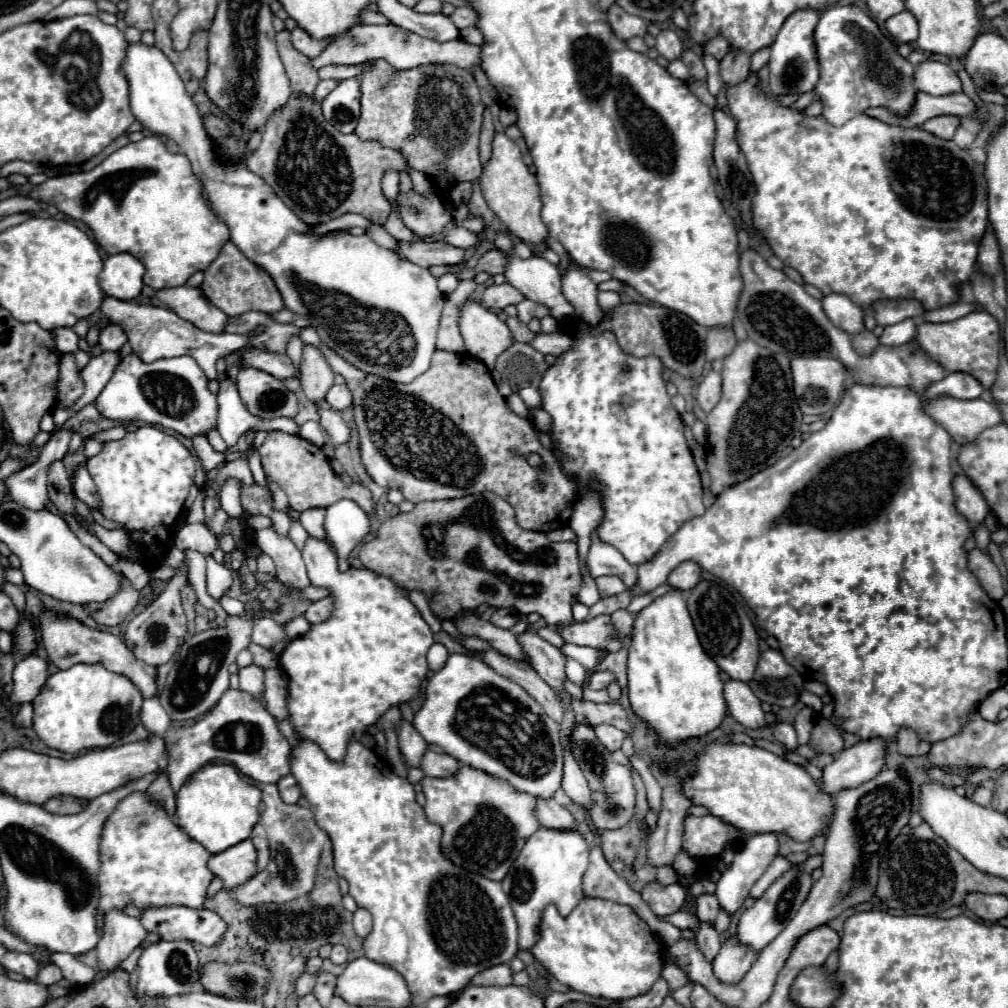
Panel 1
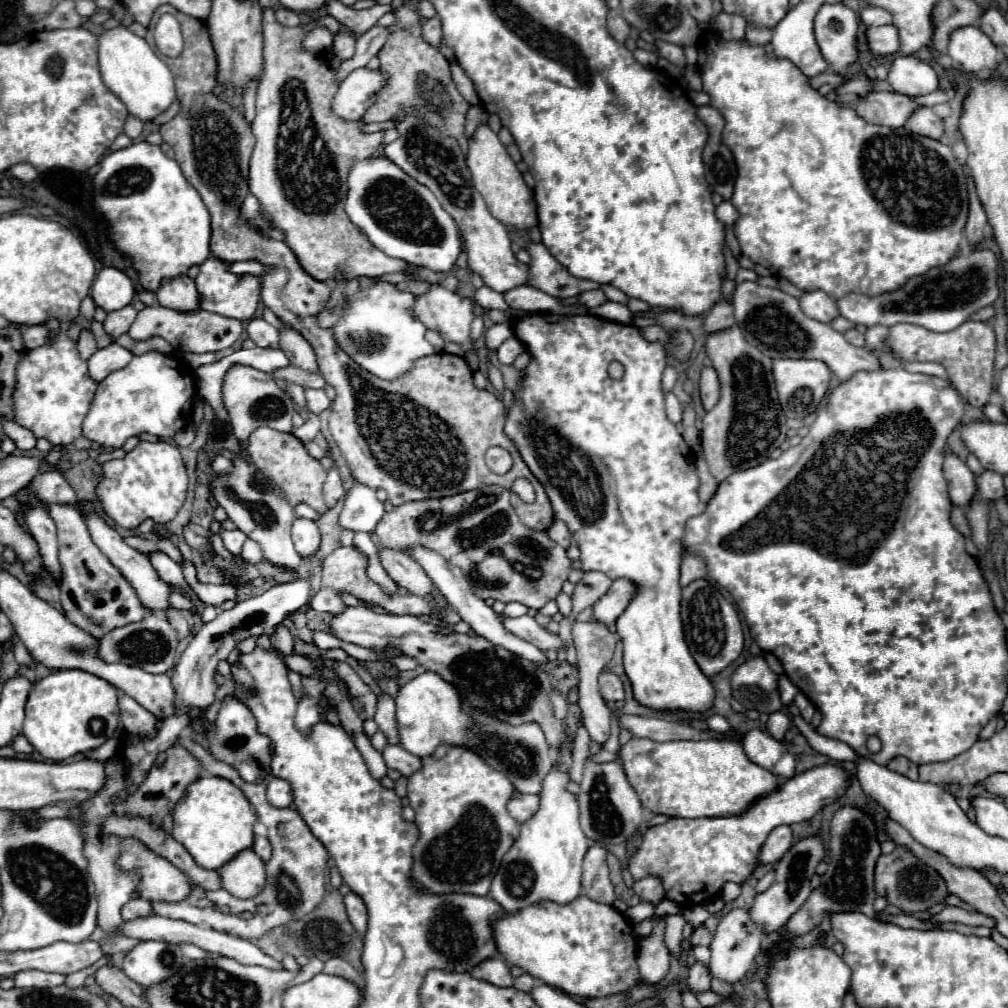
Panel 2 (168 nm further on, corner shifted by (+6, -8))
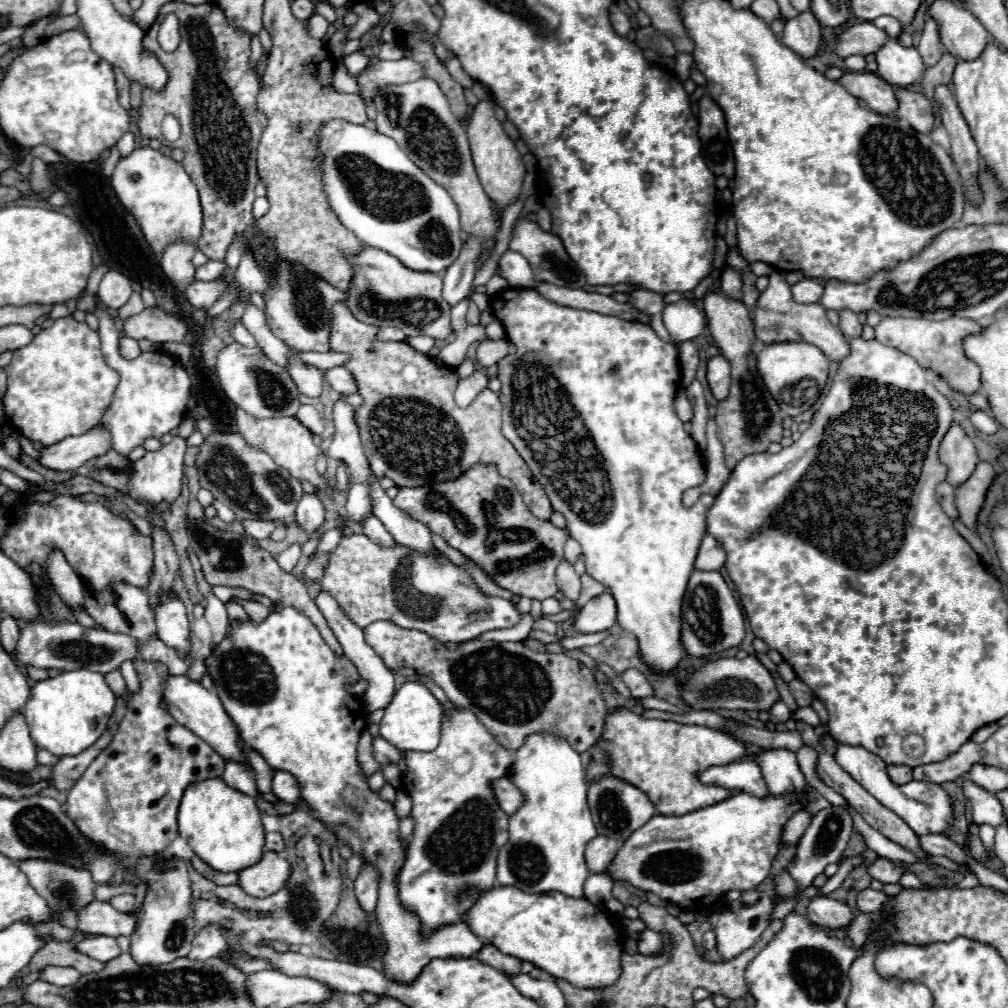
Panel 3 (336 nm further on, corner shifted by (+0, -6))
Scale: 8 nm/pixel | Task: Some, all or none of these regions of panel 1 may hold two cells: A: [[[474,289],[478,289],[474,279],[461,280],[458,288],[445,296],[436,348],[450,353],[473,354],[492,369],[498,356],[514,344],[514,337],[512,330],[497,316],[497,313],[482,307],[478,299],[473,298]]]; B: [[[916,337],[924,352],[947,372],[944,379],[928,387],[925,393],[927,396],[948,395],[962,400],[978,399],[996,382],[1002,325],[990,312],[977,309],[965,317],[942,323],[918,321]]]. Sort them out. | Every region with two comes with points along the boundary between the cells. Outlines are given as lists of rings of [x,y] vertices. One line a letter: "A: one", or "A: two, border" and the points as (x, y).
A: two, border (473, 298), (460, 309), (459, 315), (459, 330), (467, 351)
B: two, border (947, 372), (967, 372), (986, 391)

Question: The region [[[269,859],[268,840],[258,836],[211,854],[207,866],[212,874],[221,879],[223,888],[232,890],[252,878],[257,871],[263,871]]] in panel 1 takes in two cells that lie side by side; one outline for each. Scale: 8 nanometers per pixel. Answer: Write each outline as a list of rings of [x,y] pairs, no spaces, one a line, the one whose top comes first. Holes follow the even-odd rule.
[[[258,836],[254,837],[251,841],[253,842],[254,848],[257,851],[257,871],[261,872],[266,868],[268,860],[270,859],[270,849],[268,840]]]
[[[250,838],[229,849],[211,854],[208,869],[222,881],[223,888],[232,890],[257,873],[257,851]]]

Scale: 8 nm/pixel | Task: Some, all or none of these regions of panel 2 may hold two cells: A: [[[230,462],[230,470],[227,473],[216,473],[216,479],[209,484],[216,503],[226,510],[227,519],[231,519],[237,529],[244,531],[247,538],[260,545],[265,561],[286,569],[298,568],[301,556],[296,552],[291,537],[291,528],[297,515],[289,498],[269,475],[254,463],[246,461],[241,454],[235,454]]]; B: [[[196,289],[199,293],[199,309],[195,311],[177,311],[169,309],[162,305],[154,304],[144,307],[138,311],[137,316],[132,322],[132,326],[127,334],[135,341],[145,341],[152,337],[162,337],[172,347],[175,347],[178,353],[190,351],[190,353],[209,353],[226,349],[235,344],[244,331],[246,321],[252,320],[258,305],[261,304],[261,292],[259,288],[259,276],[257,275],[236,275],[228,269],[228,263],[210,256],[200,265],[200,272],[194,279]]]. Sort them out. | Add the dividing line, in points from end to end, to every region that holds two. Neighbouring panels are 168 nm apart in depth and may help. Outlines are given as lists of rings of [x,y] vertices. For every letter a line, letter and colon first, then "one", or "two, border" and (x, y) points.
A: one
B: two, border (199, 308), (237, 318), (244, 323)

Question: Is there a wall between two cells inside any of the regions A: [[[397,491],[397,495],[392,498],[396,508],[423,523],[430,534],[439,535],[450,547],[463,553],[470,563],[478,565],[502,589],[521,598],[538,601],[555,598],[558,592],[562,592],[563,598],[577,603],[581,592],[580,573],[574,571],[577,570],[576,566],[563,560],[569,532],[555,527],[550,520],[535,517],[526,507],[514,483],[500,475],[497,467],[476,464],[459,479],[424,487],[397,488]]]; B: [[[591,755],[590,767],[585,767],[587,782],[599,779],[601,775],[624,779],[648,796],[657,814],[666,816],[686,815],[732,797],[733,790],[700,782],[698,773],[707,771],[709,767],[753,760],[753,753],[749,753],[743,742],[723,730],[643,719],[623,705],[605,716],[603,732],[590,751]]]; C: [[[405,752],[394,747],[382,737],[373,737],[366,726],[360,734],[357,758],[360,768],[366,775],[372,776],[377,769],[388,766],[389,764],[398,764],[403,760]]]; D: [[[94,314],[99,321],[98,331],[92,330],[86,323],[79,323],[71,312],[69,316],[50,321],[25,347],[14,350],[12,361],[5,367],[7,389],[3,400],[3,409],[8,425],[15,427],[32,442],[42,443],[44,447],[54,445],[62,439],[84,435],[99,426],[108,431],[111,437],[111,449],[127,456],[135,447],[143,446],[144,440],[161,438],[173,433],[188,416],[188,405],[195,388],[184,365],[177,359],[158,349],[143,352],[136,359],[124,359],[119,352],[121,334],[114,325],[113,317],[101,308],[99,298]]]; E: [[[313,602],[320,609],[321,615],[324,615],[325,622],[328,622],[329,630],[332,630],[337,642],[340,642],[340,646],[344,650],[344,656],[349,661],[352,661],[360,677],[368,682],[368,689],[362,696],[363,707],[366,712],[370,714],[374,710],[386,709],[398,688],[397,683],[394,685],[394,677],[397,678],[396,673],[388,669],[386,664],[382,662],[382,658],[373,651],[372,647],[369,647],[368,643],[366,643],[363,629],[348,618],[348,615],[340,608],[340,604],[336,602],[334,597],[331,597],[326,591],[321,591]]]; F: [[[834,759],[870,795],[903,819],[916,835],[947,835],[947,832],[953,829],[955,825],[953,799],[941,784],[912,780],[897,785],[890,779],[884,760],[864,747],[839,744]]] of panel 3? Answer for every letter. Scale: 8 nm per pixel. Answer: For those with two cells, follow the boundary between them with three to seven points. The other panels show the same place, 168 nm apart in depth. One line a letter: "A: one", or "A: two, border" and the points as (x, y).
A: two, border (562, 559), (554, 573), (559, 591)
B: one
C: two, border (374, 737), (372, 740), (372, 756), (382, 766)
D: two, border (97, 332), (104, 361), (119, 377), (111, 400), (99, 420), (99, 425)
E: one
F: one

